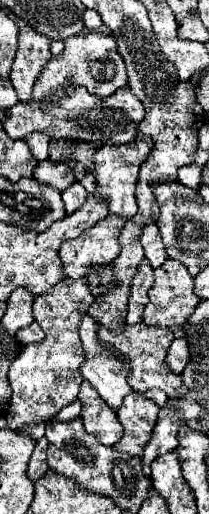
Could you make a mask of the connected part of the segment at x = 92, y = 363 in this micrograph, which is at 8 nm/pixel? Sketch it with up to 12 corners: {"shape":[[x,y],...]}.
{"shape":[[81,321],[81,375],[119,411],[133,391],[129,367],[97,339],[97,321]]}

